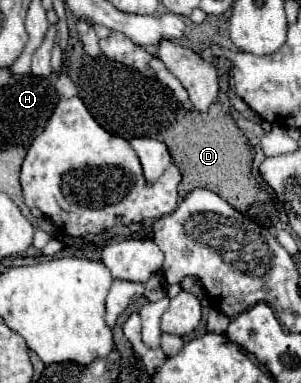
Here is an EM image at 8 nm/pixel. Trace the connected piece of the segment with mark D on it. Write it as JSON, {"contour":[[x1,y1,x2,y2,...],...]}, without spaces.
{"contour":[[69,25,69,57,67,71,79,89,79,97,89,107,89,113,95,121,111,135,133,139,133,137,151,137,159,139,167,145,173,163,181,171,179,195,185,197,197,187,205,187,223,197,233,209,249,217,251,221,271,229,279,213,275,203,267,191,257,189,257,181,251,175,251,145,247,137,239,131,227,107,227,83,223,73,223,83,219,91,219,99,209,107,207,113,185,111,181,103,165,89,159,81,147,79,131,67,109,61,105,57,79,57,85,55,79,49,79,37,75,33,75,25]]}

